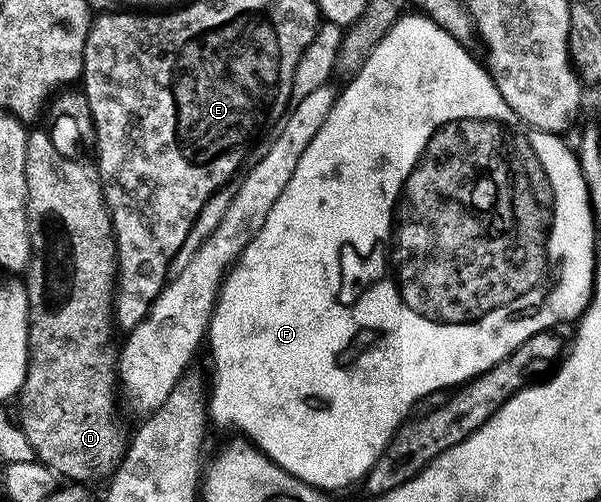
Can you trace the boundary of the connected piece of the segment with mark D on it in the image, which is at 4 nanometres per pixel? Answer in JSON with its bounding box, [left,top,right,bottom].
[18,132,126,482]

